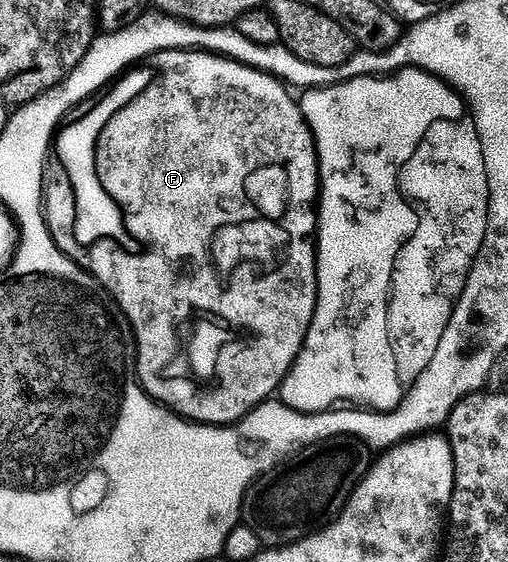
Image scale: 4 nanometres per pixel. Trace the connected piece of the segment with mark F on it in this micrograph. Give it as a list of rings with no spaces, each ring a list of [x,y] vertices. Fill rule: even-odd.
[[[202,45],[202,47],[201,47],[201,48],[200,48],[200,50],[199,50],[199,49],[162,49],[162,50],[159,50],[159,49],[157,49],[157,48],[155,48],[155,49],[152,49],[152,50],[149,50],[149,51],[148,51],[148,53],[141,53],[141,55],[139,55],[139,56],[138,56],[138,57],[134,57],[134,58],[133,58],[133,59],[131,59],[131,60],[130,60],[130,61],[128,61],[128,62],[127,62],[127,64],[123,64],[123,65],[121,65],[121,67],[120,67],[120,69],[142,69],[142,71],[148,71],[148,69],[154,69],[154,83],[152,83],[152,85],[150,85],[150,89],[148,89],[148,91],[144,91],[144,93],[142,93],[142,97],[140,97],[140,99],[138,99],[138,101],[136,101],[136,103],[134,103],[134,105],[130,105],[130,107],[126,107],[126,109],[125,109],[125,110],[123,110],[123,111],[118,111],[118,112],[117,112],[117,113],[116,113],[116,112],[114,112],[114,105],[116,105],[116,103],[114,103],[114,101],[116,101],[116,97],[114,97],[114,99],[112,99],[112,103],[110,103],[110,99],[108,99],[108,101],[106,101],[106,107],[102,107],[102,109],[94,109],[94,111],[92,111],[92,112],[88,112],[88,111],[83,111],[83,113],[81,113],[81,112],[79,112],[79,111],[77,111],[77,112],[75,112],[75,117],[76,117],[76,119],[83,119],[83,121],[86,121],[86,123],[92,123],[92,129],[98,129],[98,133],[96,133],[96,139],[94,139],[94,147],[92,147],[92,165],[94,165],[94,175],[96,175],[96,181],[98,181],[98,185],[100,185],[100,189],[102,189],[102,191],[104,191],[104,195],[106,195],[106,197],[108,197],[108,199],[110,199],[110,201],[112,201],[112,205],[114,205],[114,209],[116,209],[116,213],[118,213],[118,219],[120,219],[120,227],[122,227],[122,233],[124,233],[124,239],[120,239],[120,237],[116,237],[116,235],[112,235],[112,237],[110,237],[110,241],[108,241],[108,247],[106,247],[106,249],[104,249],[104,251],[102,251],[102,253],[100,253],[100,255],[98,255],[98,257],[94,257],[94,263],[92,263],[92,265],[91,265],[91,267],[90,267],[90,268],[88,268],[88,272],[89,272],[89,273],[91,273],[91,274],[92,274],[92,276],[93,276],[93,277],[95,277],[95,278],[96,278],[96,280],[97,280],[97,281],[99,281],[99,282],[100,282],[100,284],[101,284],[101,285],[103,285],[103,287],[104,287],[104,289],[105,289],[105,290],[106,290],[106,292],[108,292],[108,293],[109,293],[109,294],[110,294],[110,295],[111,295],[111,297],[113,297],[113,299],[114,299],[114,300],[116,300],[116,301],[117,301],[117,303],[119,303],[119,305],[120,305],[120,310],[121,310],[121,311],[123,311],[123,313],[124,313],[124,314],[125,314],[125,315],[126,315],[126,316],[127,316],[127,317],[128,317],[128,322],[130,322],[130,323],[131,323],[131,324],[132,324],[132,333],[133,333],[133,334],[134,334],[134,335],[138,335],[138,338],[139,338],[139,342],[138,342],[138,364],[139,364],[139,378],[138,378],[138,380],[139,380],[139,382],[140,382],[140,384],[141,384],[141,385],[143,385],[143,387],[144,387],[144,389],[145,389],[145,390],[146,390],[146,392],[147,392],[147,393],[148,393],[148,396],[149,396],[149,397],[151,397],[151,398],[152,398],[152,400],[153,400],[153,401],[155,401],[155,402],[157,402],[157,403],[159,403],[159,404],[161,404],[161,405],[163,405],[163,406],[165,406],[165,407],[167,407],[167,408],[169,408],[169,409],[171,409],[171,410],[172,410],[172,412],[173,412],[173,413],[175,413],[175,414],[177,414],[177,415],[179,415],[179,416],[181,416],[181,417],[183,417],[183,418],[185,418],[185,419],[187,419],[187,420],[189,420],[189,421],[191,421],[191,422],[193,422],[193,423],[199,423],[199,424],[202,424],[202,425],[219,425],[219,426],[221,426],[221,427],[223,427],[223,426],[226,426],[226,425],[235,425],[235,424],[236,424],[236,422],[237,422],[237,421],[239,421],[239,420],[240,420],[240,418],[242,418],[242,417],[244,417],[244,416],[245,416],[245,415],[247,415],[247,414],[248,414],[248,413],[249,413],[249,412],[250,412],[250,410],[252,410],[252,409],[256,409],[256,408],[257,408],[257,407],[258,407],[258,406],[259,406],[259,405],[260,405],[260,404],[261,404],[261,403],[262,403],[262,402],[264,402],[264,401],[267,401],[267,400],[269,400],[269,398],[271,398],[271,397],[272,397],[272,396],[273,396],[273,394],[275,394],[275,393],[272,393],[272,392],[274,392],[274,391],[275,391],[275,389],[276,389],[276,392],[277,392],[277,390],[279,390],[279,389],[280,389],[280,388],[281,388],[281,386],[283,386],[283,384],[284,384],[284,377],[285,377],[285,376],[286,376],[286,375],[287,375],[287,374],[288,374],[288,373],[289,373],[289,372],[290,372],[290,371],[291,371],[291,369],[292,369],[292,365],[293,365],[293,363],[295,363],[295,362],[296,362],[296,360],[297,360],[297,359],[298,359],[298,355],[299,355],[299,354],[300,354],[300,352],[301,352],[301,351],[302,351],[302,347],[303,347],[303,346],[304,346],[304,340],[305,340],[305,339],[306,339],[306,335],[307,335],[307,334],[308,334],[308,332],[309,332],[309,331],[310,331],[310,323],[311,323],[311,322],[312,322],[312,320],[313,320],[313,319],[314,319],[314,311],[315,311],[315,310],[316,310],[316,239],[317,239],[317,236],[318,236],[318,198],[319,198],[319,195],[320,195],[320,166],[319,166],[319,164],[318,164],[318,162],[317,162],[317,160],[316,160],[316,141],[315,141],[315,140],[314,140],[314,138],[312,138],[312,128],[310,128],[310,126],[309,126],[309,125],[308,125],[308,121],[307,121],[307,120],[306,120],[306,118],[305,118],[305,117],[304,117],[304,112],[302,112],[302,110],[300,110],[300,107],[299,107],[299,104],[298,104],[298,101],[297,101],[297,98],[296,98],[296,97],[295,97],[295,96],[294,96],[294,97],[293,97],[293,98],[292,98],[292,97],[291,97],[291,95],[290,95],[290,94],[288,94],[288,92],[290,92],[290,89],[289,89],[289,86],[288,86],[288,85],[287,85],[287,84],[285,84],[285,82],[283,82],[283,81],[281,81],[281,80],[280,80],[280,78],[279,78],[279,77],[274,77],[274,76],[272,76],[272,74],[270,74],[270,73],[264,73],[264,72],[262,72],[262,70],[261,70],[261,69],[255,69],[255,68],[254,68],[254,67],[250,67],[250,66],[249,66],[249,65],[244,65],[244,64],[243,64],[243,63],[242,63],[242,59],[237,59],[237,58],[236,58],[236,55],[232,55],[232,53],[226,53],[226,51],[220,51],[220,49],[213,49],[213,48],[212,48],[212,47],[211,47],[211,46],[209,46],[209,45]],[[170,269],[174,269],[174,271],[176,271],[176,269],[186,269],[186,273],[188,273],[188,277],[192,277],[192,281],[190,281],[190,283],[188,283],[188,285],[182,285],[182,287],[178,287],[178,289],[182,289],[182,291],[178,291],[178,293],[182,293],[182,295],[190,295],[190,297],[182,297],[182,299],[178,299],[178,295],[176,295],[176,297],[174,297],[174,279],[172,279],[172,275],[170,275]],[[184,299],[188,299],[188,301],[196,301],[196,305],[184,305],[184,303],[182,303],[182,305],[180,305],[180,301],[184,301]],[[178,315],[188,315],[188,323],[190,323],[190,329],[192,329],[192,345],[196,345],[196,351],[198,351],[198,353],[196,353],[196,355],[200,355],[200,359],[196,359],[196,363],[194,363],[194,381],[192,381],[192,383],[190,383],[190,385],[188,385],[188,387],[186,387],[186,361],[184,361],[184,363],[182,363],[182,365],[180,365],[180,367],[176,367],[176,369],[174,369],[174,371],[172,371],[172,373],[170,373],[170,381],[162,381],[162,377],[158,377],[158,373],[160,373],[160,369],[162,369],[162,367],[164,367],[164,365],[166,365],[166,361],[168,361],[168,359],[170,359],[170,357],[172,357],[172,351],[174,351],[174,335],[172,335],[172,331],[174,331],[174,325],[176,325],[176,321],[174,321],[174,319],[176,319],[176,317],[178,317]],[[204,325],[212,325],[212,327],[214,327],[214,329],[216,329],[216,331],[220,331],[220,335],[204,335],[204,337],[206,337],[206,343],[204,343],[204,345],[202,345],[202,343],[200,343],[200,341],[196,341],[196,339],[200,339],[200,337],[198,337],[198,335],[200,335],[200,331],[202,331],[202,329],[204,329]],[[214,337],[220,337],[220,339],[222,339],[222,341],[220,341],[220,345],[218,345],[218,343],[216,343],[216,345],[214,345],[214,349],[216,349],[216,363],[212,363],[212,359],[214,359],[214,353],[210,353],[210,343],[208,343],[208,341],[210,341],[210,339],[214,339]],[[204,349],[206,349],[206,351],[208,351],[208,353],[206,353],[206,357],[208,357],[208,359],[210,359],[210,361],[208,361],[208,365],[214,365],[214,395],[208,395],[208,373],[202,373],[202,371],[204,371],[204,369],[202,369],[202,367],[204,367]]]

